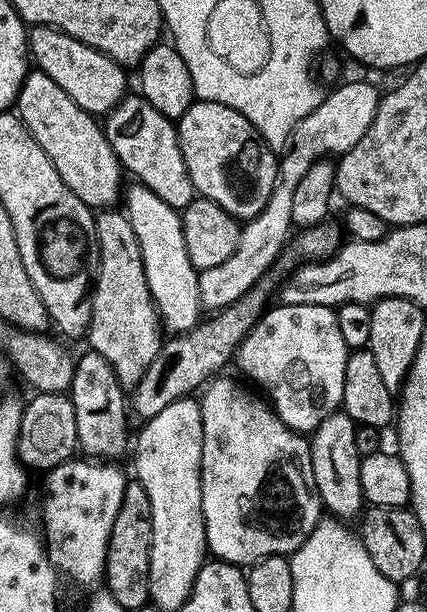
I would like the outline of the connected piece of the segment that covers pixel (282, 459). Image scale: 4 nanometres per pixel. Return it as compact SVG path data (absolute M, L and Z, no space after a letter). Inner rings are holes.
M216 376L202 390L203 397L199 401L203 424L203 454L199 472L201 511L210 556L228 561L230 565L250 567L266 557L287 557L296 553L321 519L321 502L313 483L308 438L289 428L258 392L250 393L246 389L248 386L242 380L234 381L223 376Z

